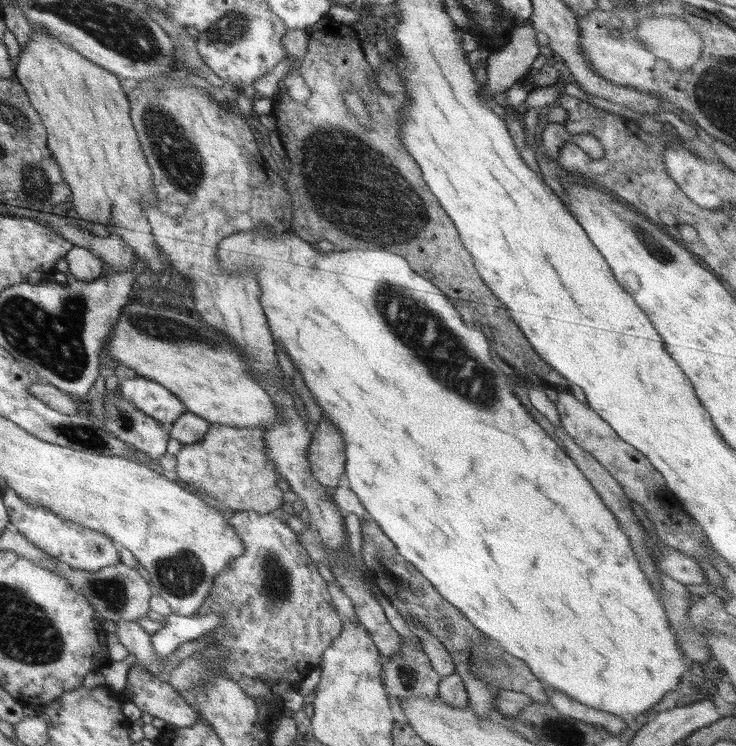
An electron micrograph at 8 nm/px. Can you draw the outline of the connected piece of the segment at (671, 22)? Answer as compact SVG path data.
M672 15L644 18L633 26L633 31L637 32L642 44L649 51L652 51L659 59L668 61L678 73L690 69L697 62L697 58L700 58L703 50L703 40L694 33L694 30L686 23L686 19L678 19Z

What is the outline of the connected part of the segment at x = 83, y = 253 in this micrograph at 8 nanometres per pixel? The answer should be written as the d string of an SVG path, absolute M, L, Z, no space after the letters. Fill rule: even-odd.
M82 246L72 247L66 253L65 259L68 261L70 274L72 274L76 280L92 282L107 273L104 269L102 259Z

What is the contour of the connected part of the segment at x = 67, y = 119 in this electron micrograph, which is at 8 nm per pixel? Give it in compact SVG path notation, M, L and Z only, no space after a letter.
M33 30L31 38L25 48L21 49L19 54L18 65L15 70L14 76L19 80L19 83L25 88L31 105L37 110L37 113L41 116L41 121L45 126L47 132L47 146L50 153L54 156L55 161L58 163L60 172L62 173L65 183L71 190L72 195L72 208L76 210L79 218L87 220L90 224L104 224L107 228L112 230L111 210L113 209L113 201L119 197L119 195L128 196L136 203L141 205L156 205L157 196L156 189L153 183L152 174L150 174L150 168L146 164L147 160L144 158L144 152L142 152L142 145L138 140L135 128L133 127L131 118L129 117L129 110L131 103L127 99L127 94L124 93L120 86L120 78L112 73L108 72L105 68L94 64L91 60L88 60L83 54L77 52L73 48L70 48L67 44L62 44L57 38L43 32L43 30Z

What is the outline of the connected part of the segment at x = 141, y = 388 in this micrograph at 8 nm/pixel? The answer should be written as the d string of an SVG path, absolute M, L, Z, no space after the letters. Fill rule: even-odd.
M146 377L124 380L119 387L122 397L136 406L136 409L162 424L173 424L187 412L176 395Z

